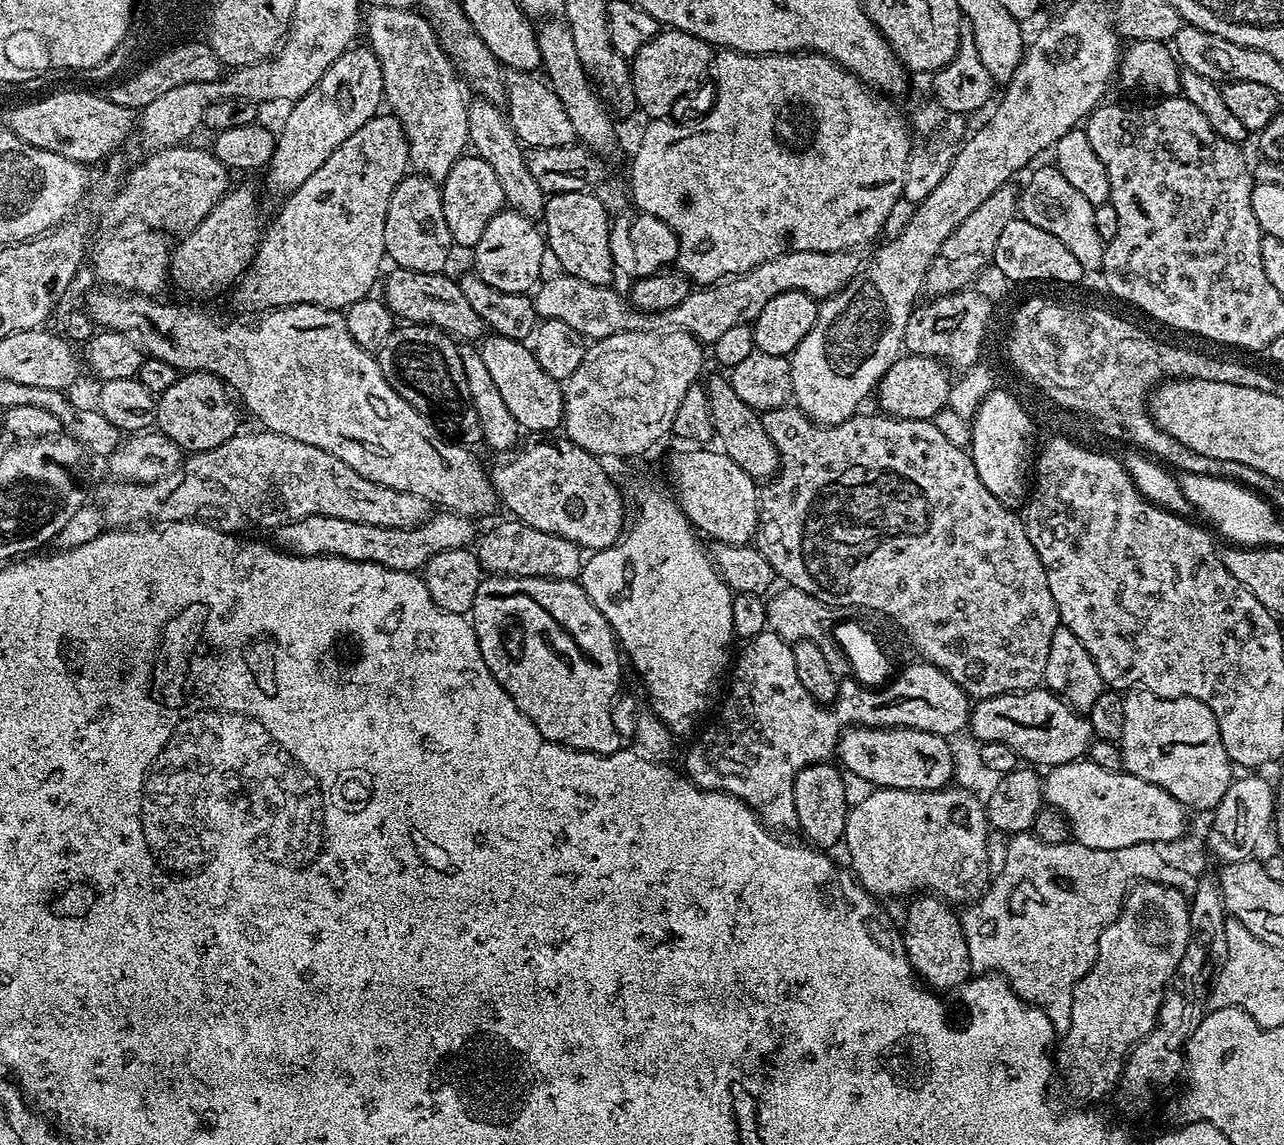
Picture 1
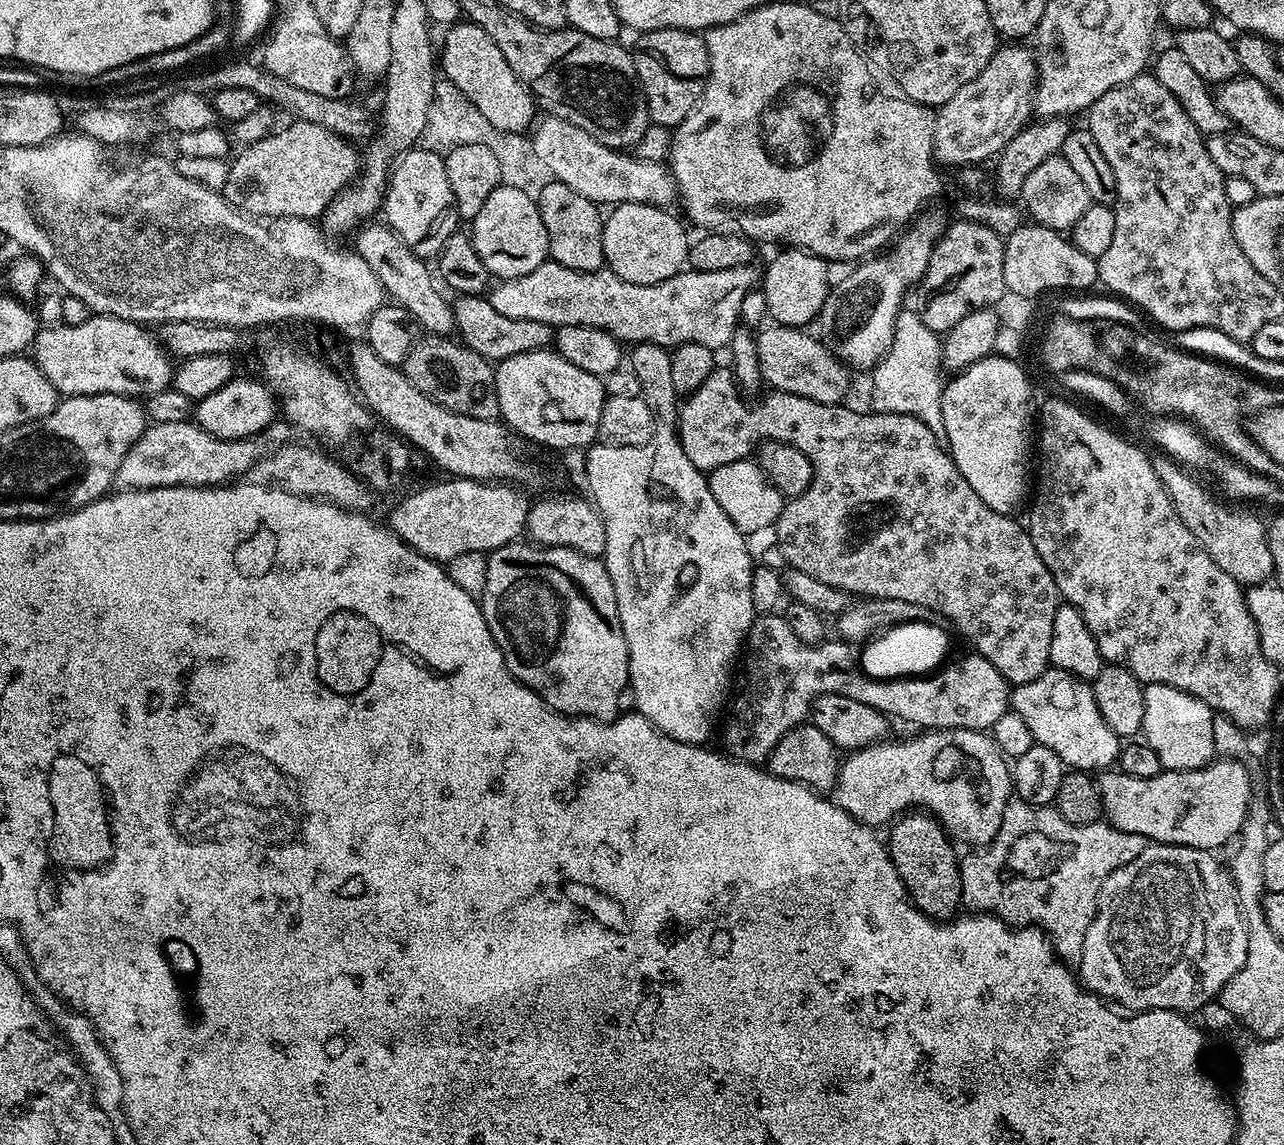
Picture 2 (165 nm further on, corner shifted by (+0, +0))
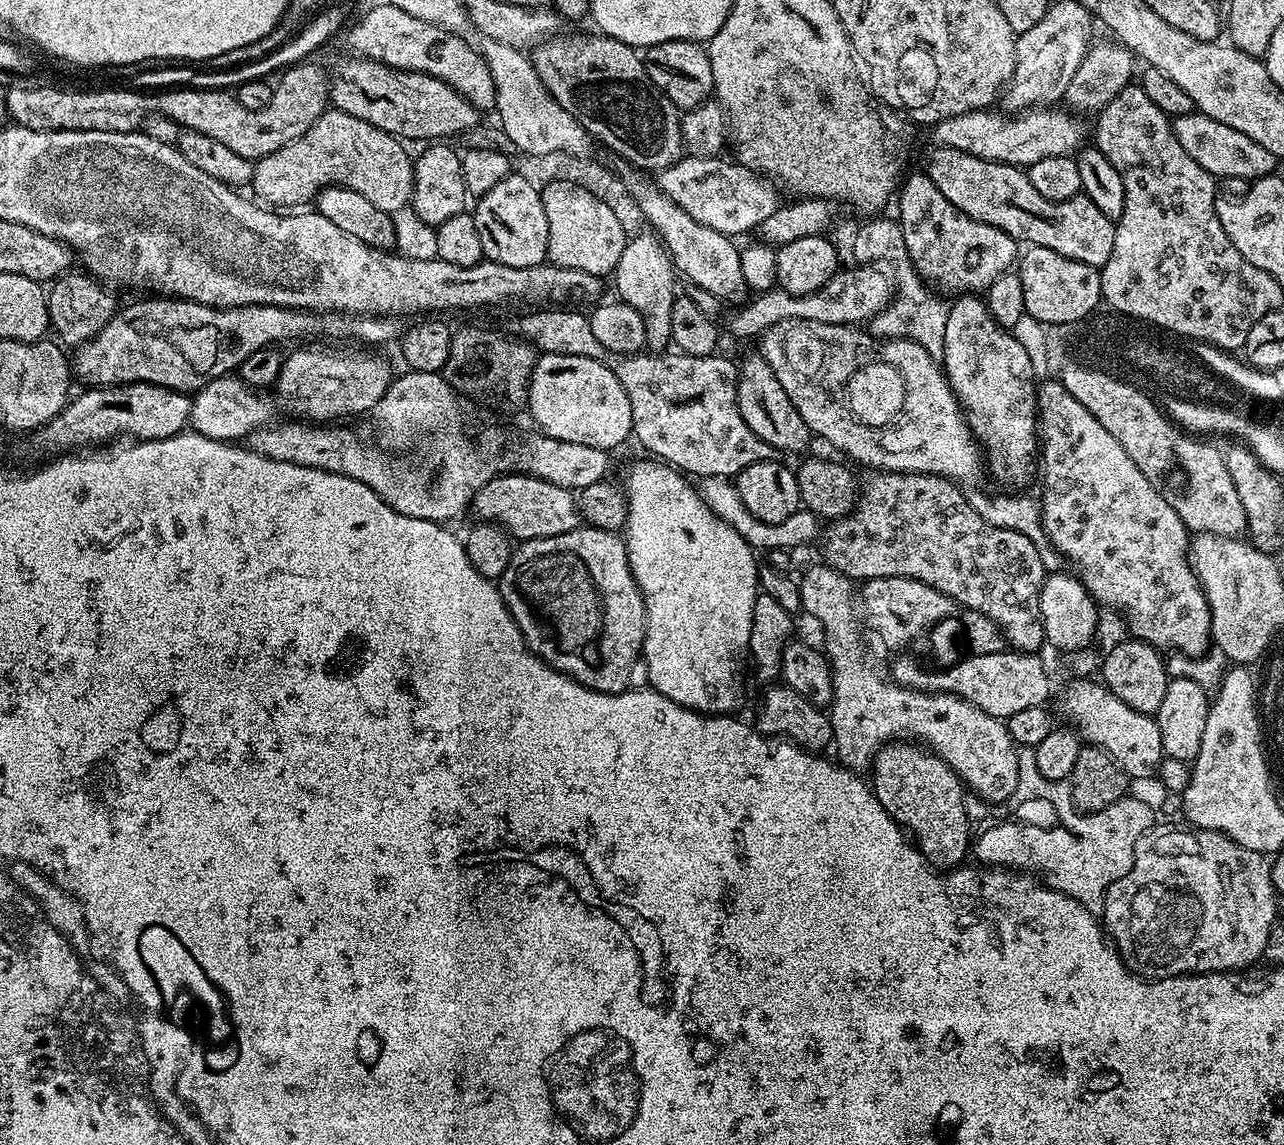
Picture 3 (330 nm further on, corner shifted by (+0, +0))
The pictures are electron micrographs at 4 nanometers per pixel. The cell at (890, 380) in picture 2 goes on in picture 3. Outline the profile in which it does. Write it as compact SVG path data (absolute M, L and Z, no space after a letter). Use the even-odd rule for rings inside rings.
M882 217L869 219L872 221L857 232L852 244L852 254L857 263L882 264L884 261L894 266L894 297L887 307L869 320L868 331L880 339L912 340L929 351L937 351L943 345L946 321L949 318L949 303L936 296L938 294L916 272L905 248L905 236L899 223Z

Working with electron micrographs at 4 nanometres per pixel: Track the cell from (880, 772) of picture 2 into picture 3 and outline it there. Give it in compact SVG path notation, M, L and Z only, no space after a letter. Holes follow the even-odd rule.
M817 562L813 568L808 568L804 572L804 577L799 577L798 583L800 585L800 602L803 611L809 612L818 623L824 627L824 644L822 643L822 651L828 657L830 671L832 673L832 703L830 705L830 719L832 721L832 744L836 753L835 759L843 764L845 768L853 770L867 769L871 765L875 755L889 742L919 742L921 745L927 746L931 751L936 753L938 758L942 758L947 762L952 769L960 775L960 779L964 781L969 789L972 788L977 797L985 802L1008 802L1015 797L1016 787L1020 781L1020 771L1018 770L1018 745L1013 740L1011 734L1008 732L1008 725L1001 717L991 716L986 714L986 710L978 710L978 706L974 706L970 702L966 702L960 696L955 696L949 692L918 692L913 688L903 688L901 684L897 684L892 678L891 671L887 667L884 668L871 656L870 653L864 652L864 640L860 637L860 632L856 629L856 620L858 624L858 612L854 607L854 584L848 577L844 576L838 570L834 570L830 565L823 562Z

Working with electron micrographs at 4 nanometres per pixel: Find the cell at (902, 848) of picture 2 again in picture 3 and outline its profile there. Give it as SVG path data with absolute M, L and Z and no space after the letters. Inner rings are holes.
M889 742L876 753L870 765L871 772L870 787L878 802L882 802L882 810L886 810L886 814L890 814L896 824L910 833L916 847L930 861L933 868L947 870L965 863L964 855L967 857L970 852L974 824L968 818L968 800L966 795L964 796L966 785L946 761L919 743Z

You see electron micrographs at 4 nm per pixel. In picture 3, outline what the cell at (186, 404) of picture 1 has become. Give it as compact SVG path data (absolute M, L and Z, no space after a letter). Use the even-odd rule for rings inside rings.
M296 346L292 353L287 353L284 356L284 365L282 366L282 370L280 371L280 376L277 378L276 383L274 385L274 396L277 401L281 405L285 404L286 407L290 408L292 411L297 412L297 417L306 418L302 416L309 416L309 421L312 422L336 422L339 416L354 416L358 412L368 412L371 413L373 409L375 409L376 404L381 398L386 394L386 390L389 386L391 386L392 381L394 379L394 371L392 372L392 368L387 364L386 361L383 360L380 356L375 356L375 351L372 350L360 350L364 352L331 352L328 348L304 348L308 346Z

